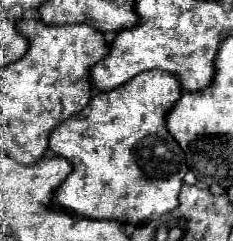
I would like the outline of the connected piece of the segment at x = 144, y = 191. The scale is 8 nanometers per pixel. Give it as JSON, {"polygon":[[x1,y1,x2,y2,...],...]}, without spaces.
{"polygon":[[144,71,114,91,102,91,86,105,86,109,50,133,50,149,72,161,74,169,56,189,56,203,70,213,88,219,114,219,122,223,142,225,178,207,178,193,188,171,184,151,166,129,166,115,180,99,182,87,168,71]]}

